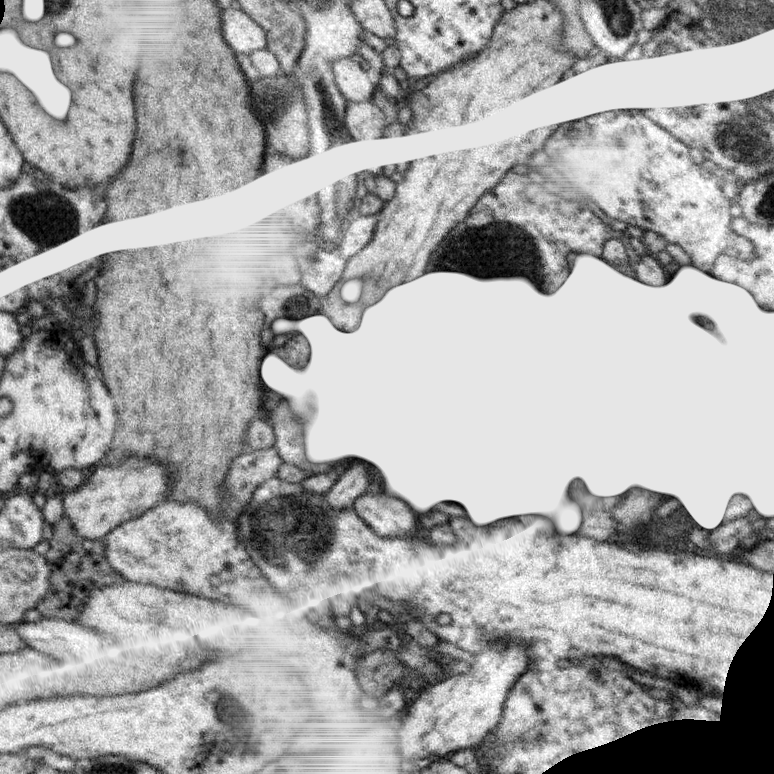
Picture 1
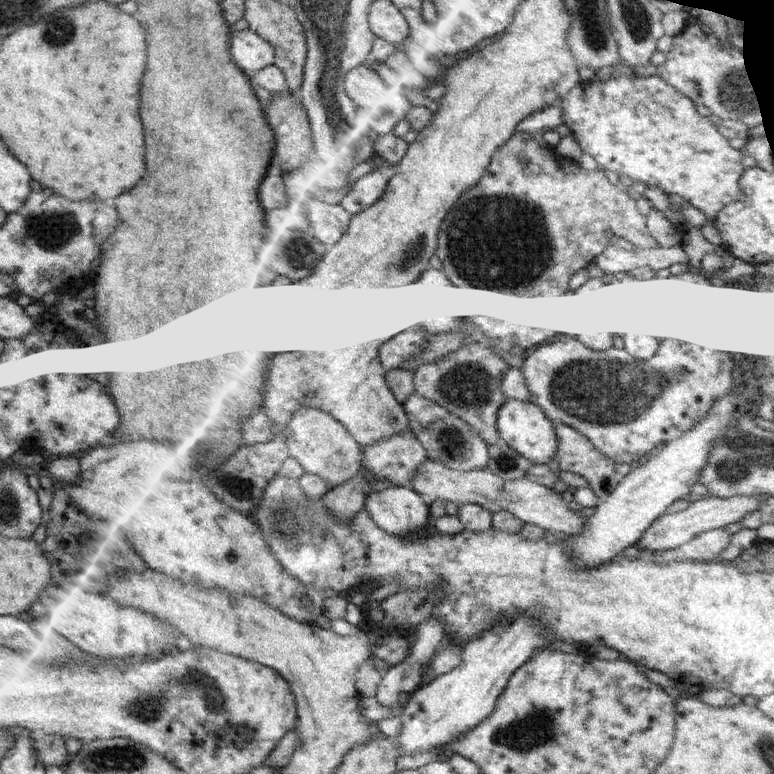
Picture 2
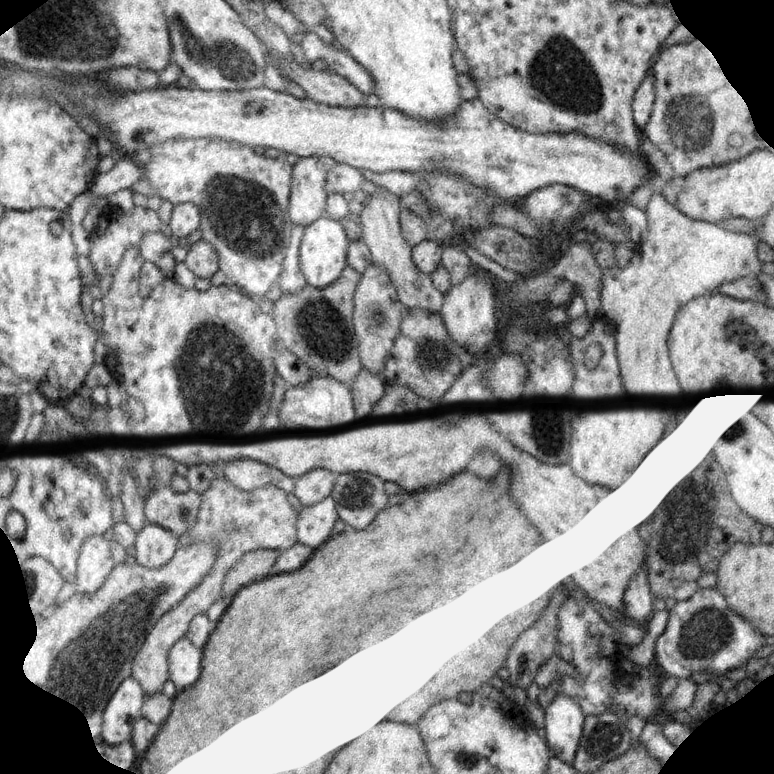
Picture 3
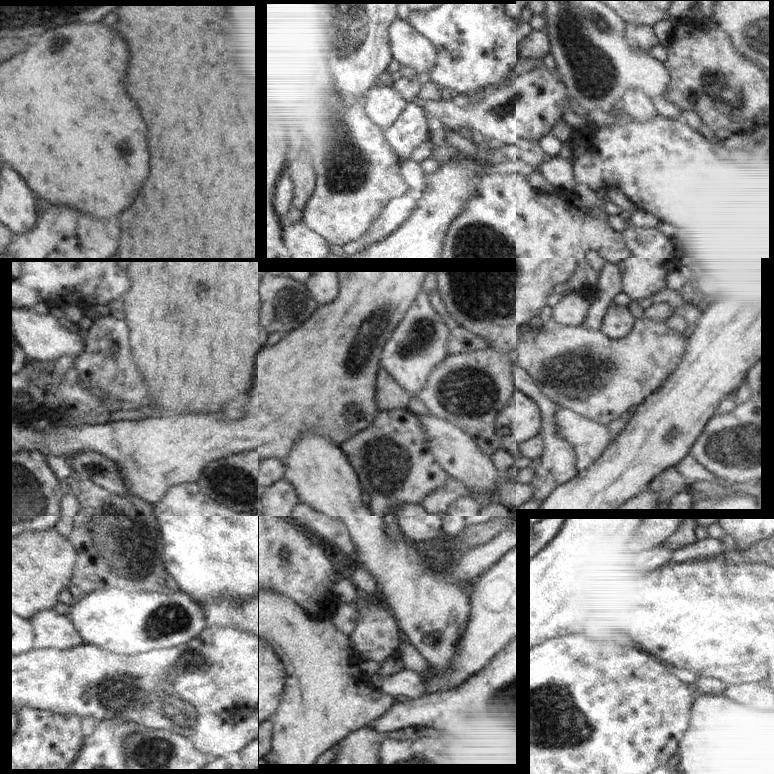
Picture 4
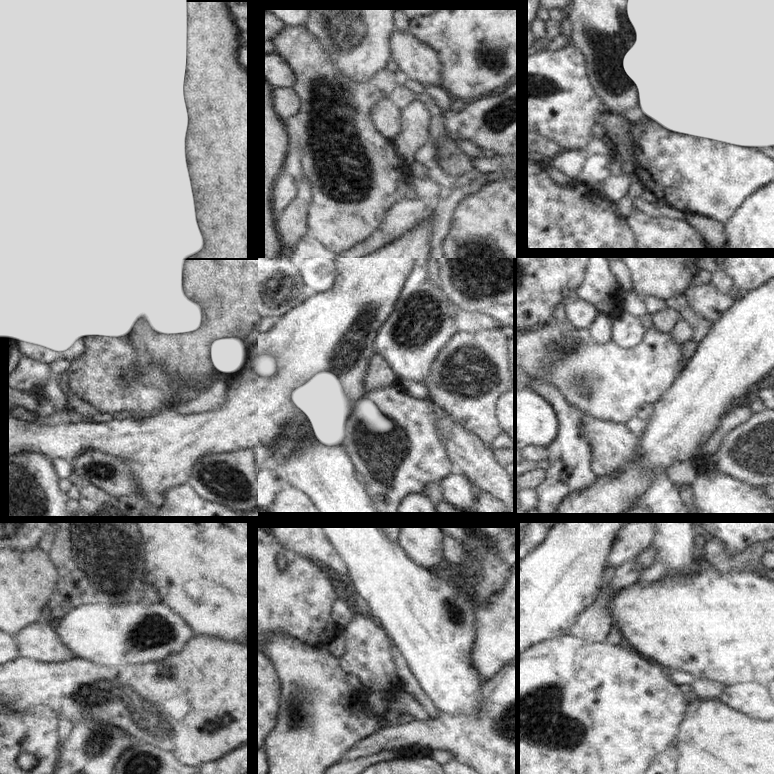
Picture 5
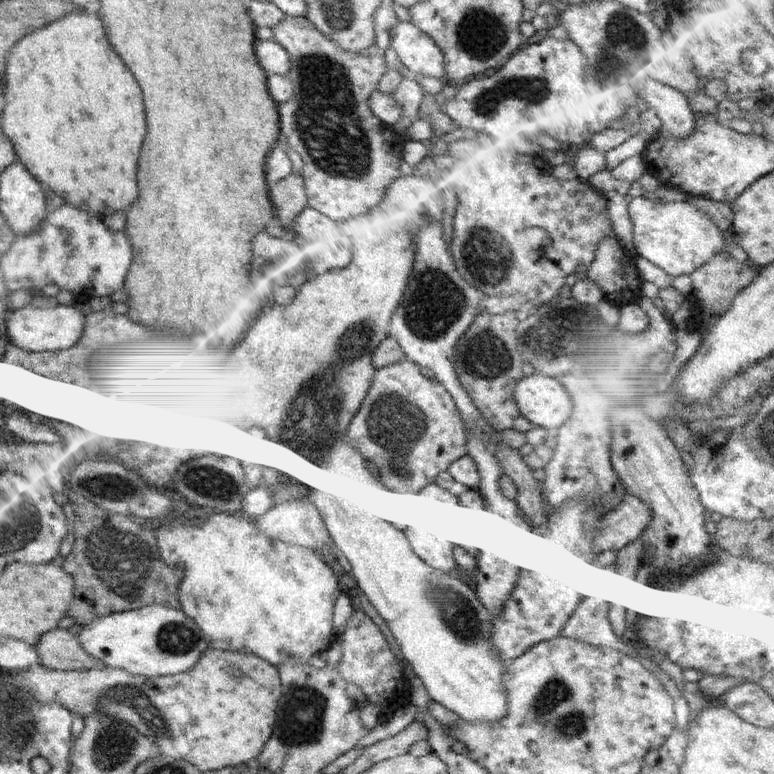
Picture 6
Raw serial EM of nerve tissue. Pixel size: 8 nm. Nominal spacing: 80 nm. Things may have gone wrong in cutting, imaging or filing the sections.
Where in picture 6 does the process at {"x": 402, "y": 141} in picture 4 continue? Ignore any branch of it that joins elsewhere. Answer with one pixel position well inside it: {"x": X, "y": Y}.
{"x": 409, "y": 95}

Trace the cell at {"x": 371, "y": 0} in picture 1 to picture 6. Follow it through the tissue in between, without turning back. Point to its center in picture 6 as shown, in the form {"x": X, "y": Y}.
{"x": 415, "y": 50}

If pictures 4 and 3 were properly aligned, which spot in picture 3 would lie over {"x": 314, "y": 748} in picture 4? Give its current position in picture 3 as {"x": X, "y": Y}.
{"x": 726, "y": 237}

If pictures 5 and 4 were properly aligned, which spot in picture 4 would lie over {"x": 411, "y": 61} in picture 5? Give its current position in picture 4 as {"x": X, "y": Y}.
{"x": 413, "y": 55}

